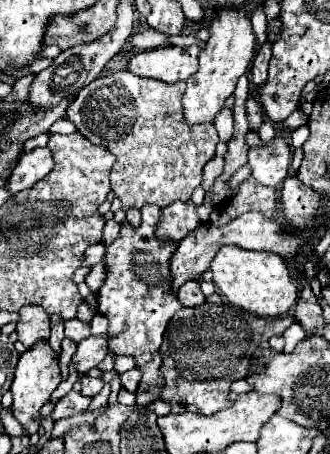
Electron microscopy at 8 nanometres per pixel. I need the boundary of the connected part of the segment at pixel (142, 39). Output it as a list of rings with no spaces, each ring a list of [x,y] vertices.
[[[145,29],[143,33],[131,37],[131,39],[127,41],[125,49],[137,47],[137,49],[143,49],[143,51],[145,51],[145,49],[155,49],[157,45],[167,45],[167,41],[169,41],[169,35],[161,35],[161,31]]]

